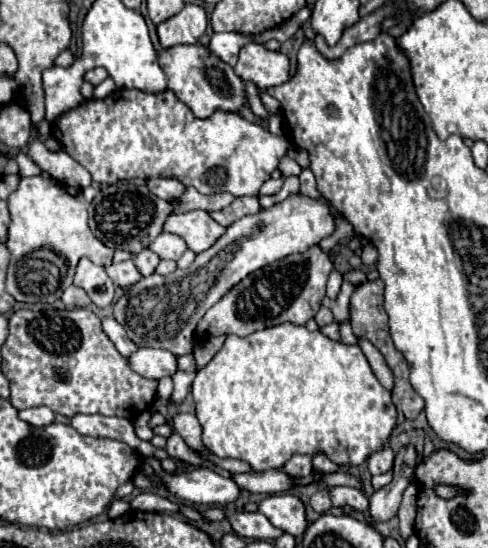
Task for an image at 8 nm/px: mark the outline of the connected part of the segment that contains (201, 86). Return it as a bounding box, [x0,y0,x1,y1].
[158,44,244,118]

